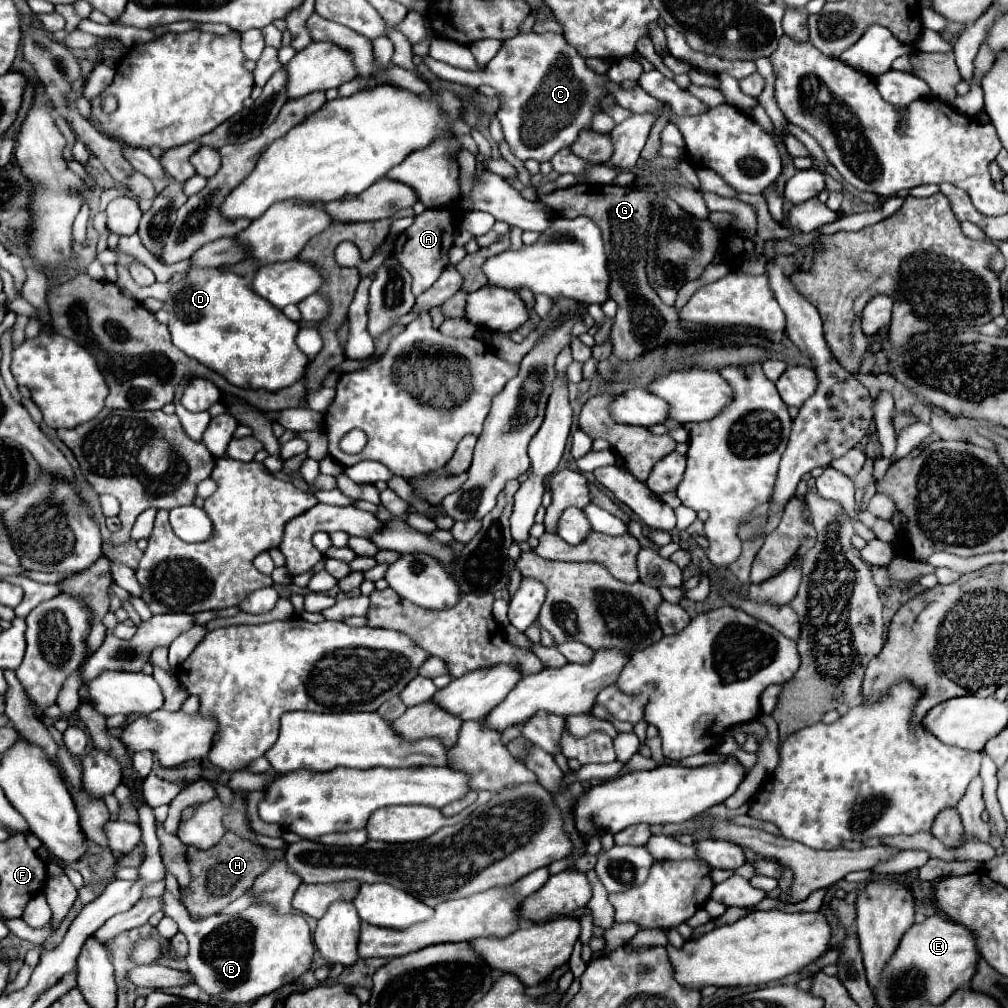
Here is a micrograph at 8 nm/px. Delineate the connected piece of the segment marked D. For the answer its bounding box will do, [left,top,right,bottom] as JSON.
[165,267,309,391]

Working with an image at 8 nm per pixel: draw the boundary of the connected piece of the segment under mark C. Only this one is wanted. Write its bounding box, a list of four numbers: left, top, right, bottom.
[425,33,609,159]

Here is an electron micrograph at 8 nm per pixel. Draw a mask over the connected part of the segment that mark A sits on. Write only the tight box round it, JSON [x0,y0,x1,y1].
[395,209,457,297]

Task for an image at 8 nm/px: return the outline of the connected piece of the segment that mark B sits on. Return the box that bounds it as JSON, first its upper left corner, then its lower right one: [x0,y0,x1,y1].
[161,891,315,1005]

